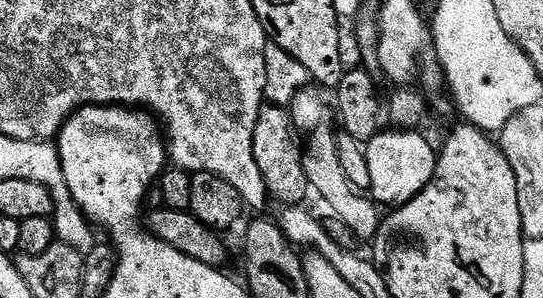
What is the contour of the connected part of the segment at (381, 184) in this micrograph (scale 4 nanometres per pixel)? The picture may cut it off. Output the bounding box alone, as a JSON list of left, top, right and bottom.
[364,131,438,208]

